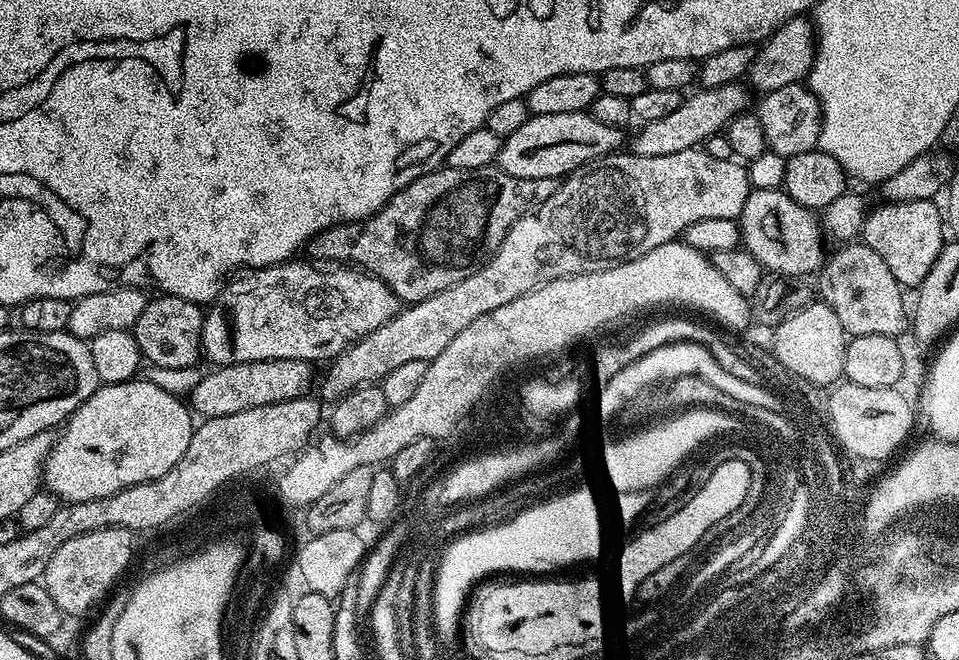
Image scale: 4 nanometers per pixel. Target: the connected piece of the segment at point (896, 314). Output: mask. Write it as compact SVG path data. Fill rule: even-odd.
M848 242L829 255L819 269L820 292L823 303L838 314L849 337L862 335L888 335L899 337L899 332L909 327L910 316L904 313L902 286L894 278L890 266L863 242Z

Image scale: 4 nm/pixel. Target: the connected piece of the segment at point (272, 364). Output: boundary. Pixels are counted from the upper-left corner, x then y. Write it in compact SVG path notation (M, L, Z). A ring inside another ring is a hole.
M278 358L277 360L252 360L248 364L225 364L217 367L216 372L201 375L198 386L190 393L190 408L197 417L213 420L222 418L226 414L239 414L242 410L254 410L254 406L270 406L283 400L297 400L305 395L312 384L313 365L307 360L291 360Z

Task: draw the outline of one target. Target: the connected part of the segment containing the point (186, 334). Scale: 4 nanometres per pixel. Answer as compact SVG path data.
M160 294L149 299L146 310L138 314L138 322L130 331L138 342L141 357L151 367L190 368L197 363L196 359L201 359L202 356L200 339L205 315L205 309L193 300Z

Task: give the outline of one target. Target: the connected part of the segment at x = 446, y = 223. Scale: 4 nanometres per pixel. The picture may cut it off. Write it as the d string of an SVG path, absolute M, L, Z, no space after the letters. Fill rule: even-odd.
M441 166L410 182L394 194L372 216L351 224L335 224L319 232L306 245L311 259L316 262L337 262L355 266L376 276L405 305L417 304L447 288L453 288L480 268L483 268L502 246L502 238L523 216L531 216L560 189L557 178L514 178L498 166L478 170L458 170Z

